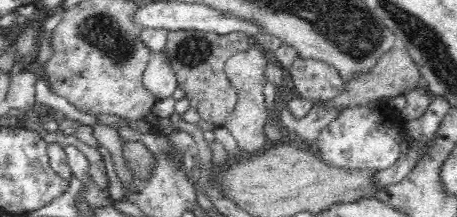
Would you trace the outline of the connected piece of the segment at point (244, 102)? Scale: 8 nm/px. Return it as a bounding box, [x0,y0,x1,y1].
[223,42,269,155]

